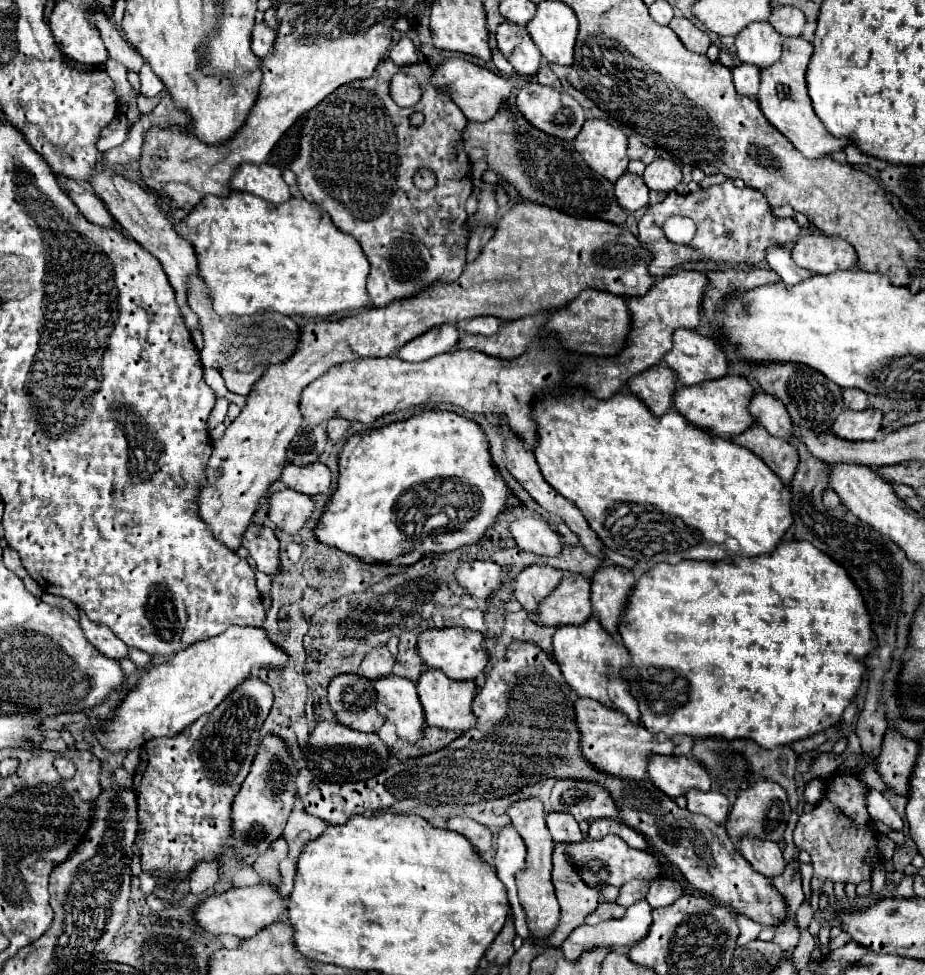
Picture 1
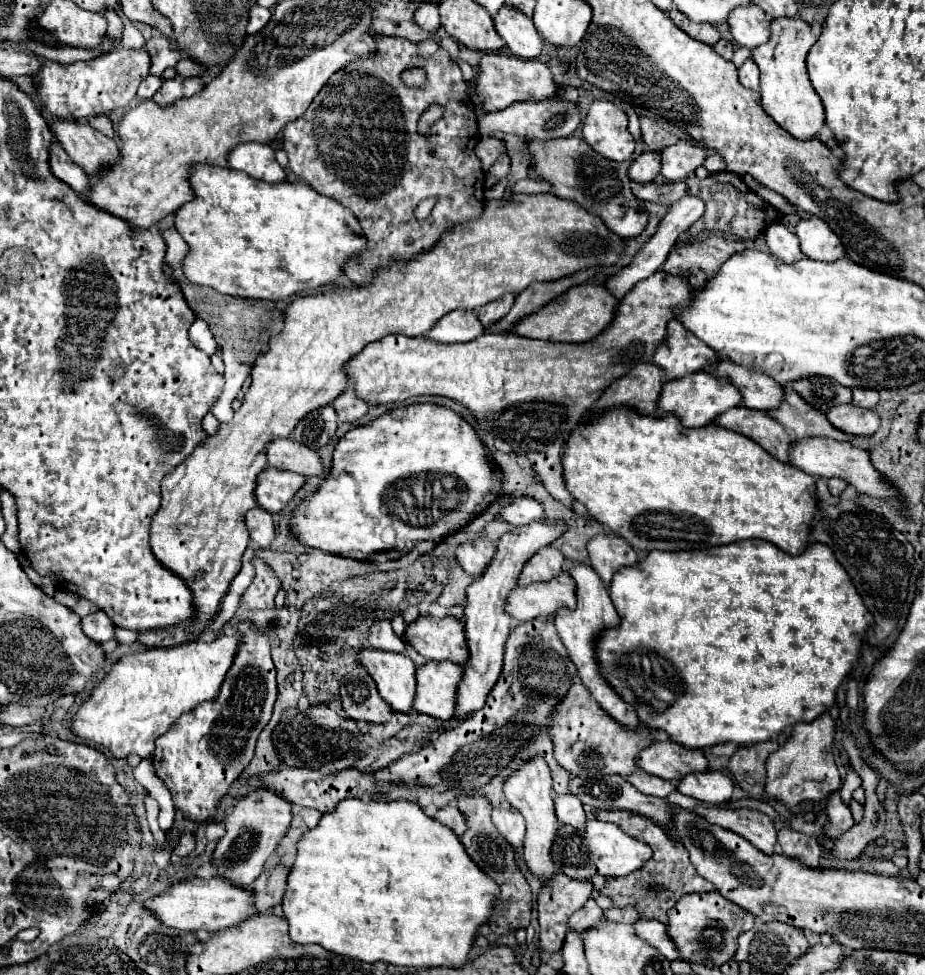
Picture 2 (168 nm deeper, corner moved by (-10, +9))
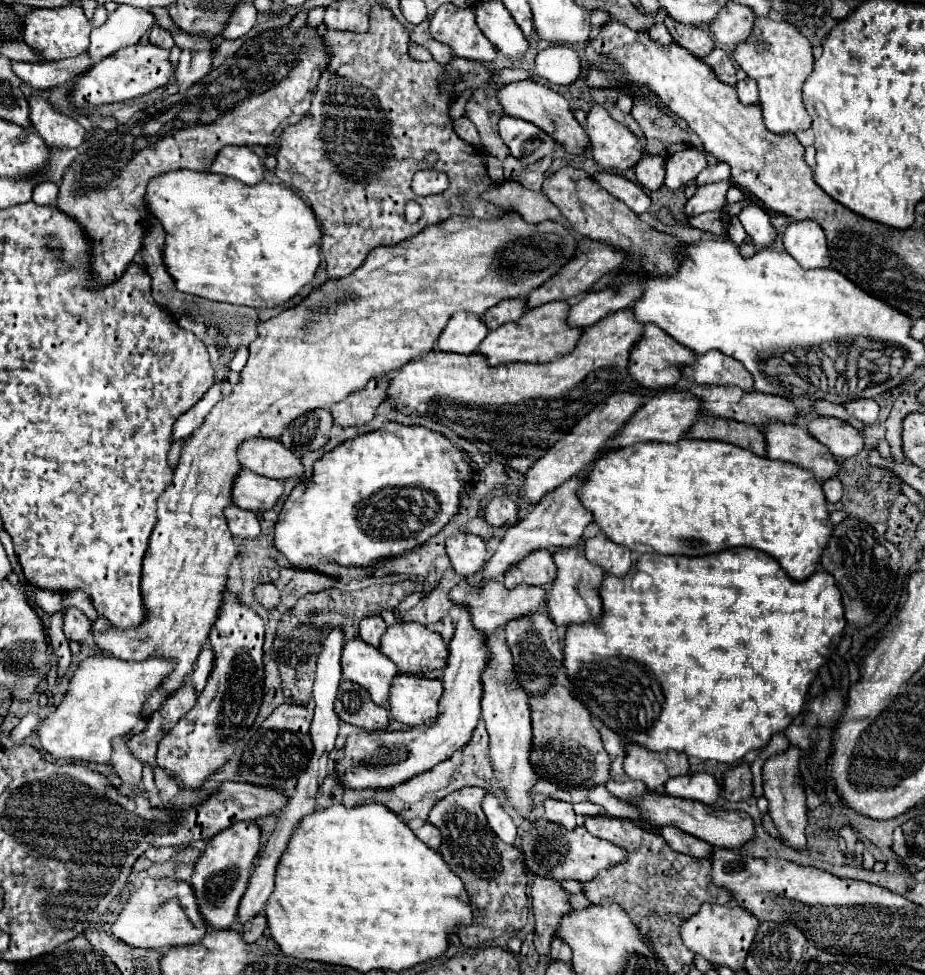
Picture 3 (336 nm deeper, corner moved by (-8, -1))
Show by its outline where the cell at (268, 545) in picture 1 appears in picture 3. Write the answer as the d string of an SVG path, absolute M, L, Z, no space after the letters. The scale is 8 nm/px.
M230 505L228 509L224 509L224 515L226 515L232 535L240 535L244 539L260 537L262 529L260 529L260 523L252 511L244 511L236 505Z

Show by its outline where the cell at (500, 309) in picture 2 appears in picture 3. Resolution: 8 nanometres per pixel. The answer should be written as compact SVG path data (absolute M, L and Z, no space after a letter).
M518 297L504 299L484 313L484 323L488 329L498 329L500 325L504 325L508 321L518 321L526 309L528 309L526 297L524 299L518 299Z

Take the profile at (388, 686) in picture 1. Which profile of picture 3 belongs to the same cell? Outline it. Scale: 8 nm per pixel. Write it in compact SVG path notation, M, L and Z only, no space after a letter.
M360 637L350 639L344 643L340 665L342 675L352 683L362 685L374 703L388 703L390 683L398 675L398 669L376 647L364 643Z

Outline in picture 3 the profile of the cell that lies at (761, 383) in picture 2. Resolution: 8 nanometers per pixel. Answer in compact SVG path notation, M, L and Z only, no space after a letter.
M720 351L696 355L694 363L682 367L682 377L700 385L734 385L744 391L754 389L752 375L736 359L722 355Z

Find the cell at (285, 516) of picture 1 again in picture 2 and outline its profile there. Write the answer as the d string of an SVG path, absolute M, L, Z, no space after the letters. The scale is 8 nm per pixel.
M268 467L258 477L256 501L268 513L280 513L292 501L292 497L304 487L304 483L306 479L298 473Z

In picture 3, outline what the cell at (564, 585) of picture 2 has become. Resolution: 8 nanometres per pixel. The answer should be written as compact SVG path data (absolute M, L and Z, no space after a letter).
M462 579L458 585L452 587L450 599L456 605L468 607L472 625L482 633L494 633L496 629L502 631L504 625L512 619L518 619L522 615L528 615L530 611L540 609L540 605L546 601L546 589L544 587L528 587L520 585L514 589L506 589L502 581L488 581L488 583L470 583L468 579Z

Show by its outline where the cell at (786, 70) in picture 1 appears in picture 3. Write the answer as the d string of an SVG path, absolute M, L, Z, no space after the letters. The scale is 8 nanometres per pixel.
M756 17L750 39L736 45L734 61L758 83L764 123L772 133L798 133L810 129L810 115L802 103L802 85L812 73L814 57L810 41L796 27L786 21Z

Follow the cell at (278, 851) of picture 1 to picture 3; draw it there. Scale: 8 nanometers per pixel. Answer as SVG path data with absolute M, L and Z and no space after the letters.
M260 913L260 915L256 915L252 921L246 921L246 923L244 923L244 933L242 933L242 937L244 937L246 943L256 943L256 941L264 935L264 931L266 931L266 919L264 919L264 915Z

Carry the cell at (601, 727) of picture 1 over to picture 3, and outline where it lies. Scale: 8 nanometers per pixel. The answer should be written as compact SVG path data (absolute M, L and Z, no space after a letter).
M554 683L552 687L546 689L544 695L530 697L530 711L532 711L530 763L542 779L548 779L548 781L552 781L560 787L568 787L568 789L592 789L594 785L604 785L610 779L610 775L608 775L610 757L602 747L600 733L594 727L588 709L576 697L572 697L566 687L562 687L560 683Z

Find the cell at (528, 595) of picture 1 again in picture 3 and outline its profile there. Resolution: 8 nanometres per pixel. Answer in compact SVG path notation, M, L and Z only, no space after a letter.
M536 549L526 559L520 559L520 563L514 563L504 573L504 585L508 589L526 583L526 585L538 585L548 587L556 579L556 565L550 551Z

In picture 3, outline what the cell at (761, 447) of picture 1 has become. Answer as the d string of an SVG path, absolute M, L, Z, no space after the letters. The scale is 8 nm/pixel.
M700 415L696 423L688 431L690 439L716 439L738 445L742 449L750 449L758 457L766 455L764 435L758 427L738 423L732 419L720 419L712 415Z

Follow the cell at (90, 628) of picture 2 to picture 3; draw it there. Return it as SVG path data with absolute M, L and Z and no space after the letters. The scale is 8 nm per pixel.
M66 607L62 609L62 631L68 639L72 641L82 641L86 635L92 633L90 629L90 621L86 619L86 615L76 609L76 607Z

